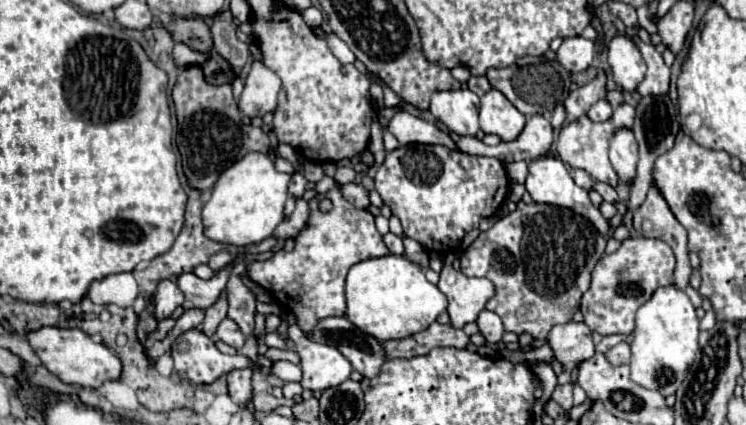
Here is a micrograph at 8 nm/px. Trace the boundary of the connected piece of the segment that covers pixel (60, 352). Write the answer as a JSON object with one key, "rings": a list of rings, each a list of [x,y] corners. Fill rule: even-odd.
{"rings":[[[42,327],[36,333],[28,333],[28,343],[40,357],[40,363],[56,375],[60,381],[80,387],[98,389],[104,381],[118,381],[124,369],[120,357],[106,345],[94,343],[90,335],[80,329],[56,329],[56,327]]]}

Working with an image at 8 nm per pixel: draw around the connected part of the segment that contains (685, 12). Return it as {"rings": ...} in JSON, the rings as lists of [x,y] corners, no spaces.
{"rings":[[[676,1],[672,9],[658,19],[658,33],[662,37],[662,43],[672,49],[674,55],[678,55],[684,47],[686,35],[692,27],[694,19],[694,7],[688,1]]]}

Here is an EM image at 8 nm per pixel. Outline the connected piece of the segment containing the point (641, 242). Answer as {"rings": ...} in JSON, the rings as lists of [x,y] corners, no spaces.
{"rings":[[[630,237],[624,239],[612,255],[604,255],[592,273],[590,289],[582,295],[580,311],[584,315],[584,323],[600,333],[630,333],[634,329],[636,311],[652,297],[658,287],[672,285],[674,277],[674,253],[660,239],[648,237]]]}

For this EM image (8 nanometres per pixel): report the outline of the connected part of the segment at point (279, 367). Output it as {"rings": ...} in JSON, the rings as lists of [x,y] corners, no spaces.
{"rings":[[[288,361],[274,363],[272,373],[278,375],[282,381],[300,381],[302,379],[302,369],[298,365],[290,365]]]}

